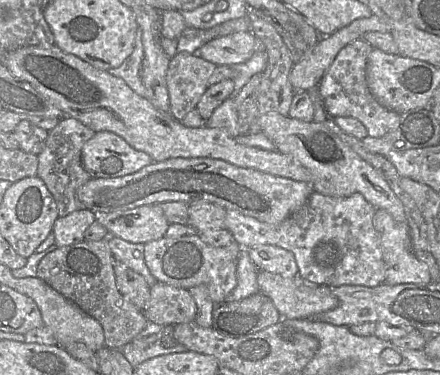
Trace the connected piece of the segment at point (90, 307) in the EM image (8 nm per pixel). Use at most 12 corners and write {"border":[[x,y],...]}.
{"border":[[108,239],[58,247],[37,277],[95,318],[105,346],[148,325]]}

